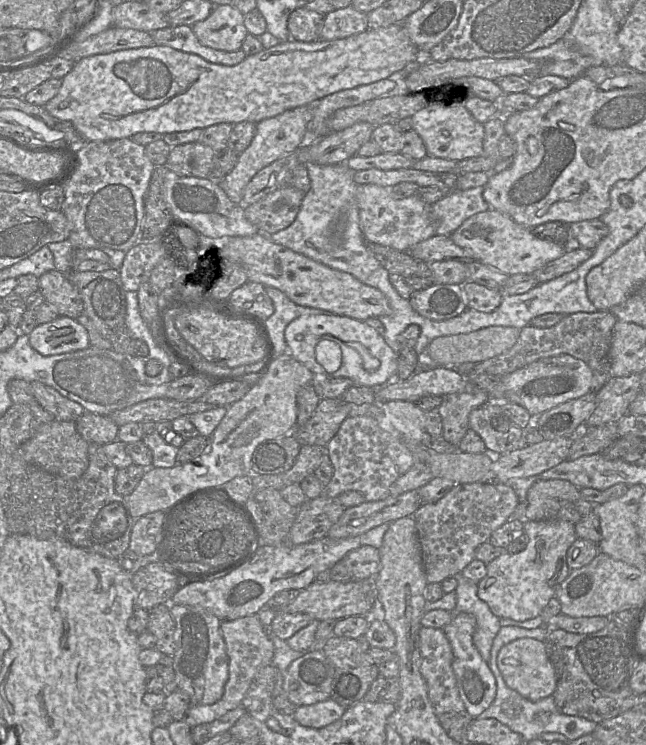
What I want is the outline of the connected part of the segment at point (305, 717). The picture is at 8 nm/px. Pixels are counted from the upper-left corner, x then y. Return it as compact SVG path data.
M330 698L312 705L298 706L292 717L302 726L320 729L340 719L345 711L346 708Z

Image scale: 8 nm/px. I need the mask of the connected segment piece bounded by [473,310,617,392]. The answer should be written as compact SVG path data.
M597 310L592 313L576 312L565 315L561 321L551 327L527 325L520 329L519 337L512 348L498 356L476 363L473 371L504 376L542 358L569 354L589 366L593 374L591 391L598 392L612 377L609 351L616 321L617 318L611 311Z

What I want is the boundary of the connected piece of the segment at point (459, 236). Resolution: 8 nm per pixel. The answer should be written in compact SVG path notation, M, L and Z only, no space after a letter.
M488 209L466 219L450 238L456 245L470 251L471 259L492 266L509 276L532 274L567 251L565 246L536 237L530 229L494 209Z

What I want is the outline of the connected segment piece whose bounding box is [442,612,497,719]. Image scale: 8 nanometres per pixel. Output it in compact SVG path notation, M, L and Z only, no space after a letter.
M453 613L451 622L442 630L451 644L453 651L452 668L456 678L460 697L465 705L466 712L474 719L485 711L496 696L496 680L488 663L483 660L473 644L473 633L476 628L476 619L468 613Z

